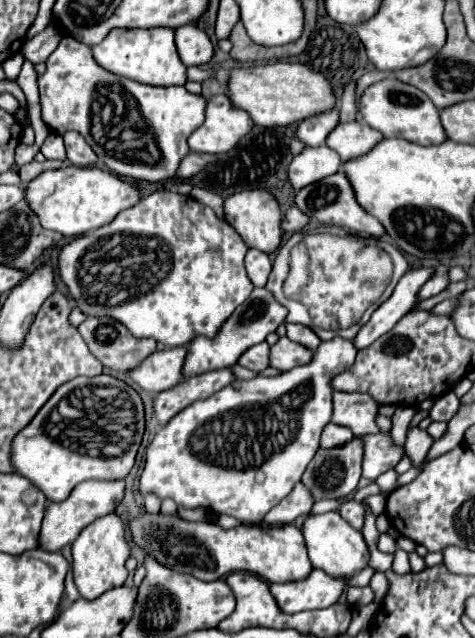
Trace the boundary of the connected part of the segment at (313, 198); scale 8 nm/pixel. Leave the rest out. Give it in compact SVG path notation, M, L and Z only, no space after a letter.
M335 173L335 175L329 175L317 183L311 183L307 187L303 187L297 197L295 197L295 203L297 207L317 219L319 223L327 223L327 225L339 225L339 227L345 227L353 233L367 233L371 237L383 237L385 235L385 229L383 225L371 217L369 213L365 213L365 209L361 209L361 205L357 205L357 197L353 193L353 187L349 187L349 179L345 177L345 173Z

